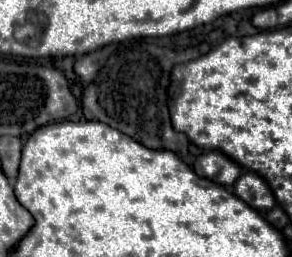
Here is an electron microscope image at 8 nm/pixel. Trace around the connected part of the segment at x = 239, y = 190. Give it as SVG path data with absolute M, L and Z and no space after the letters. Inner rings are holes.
M255 173L241 175L241 179L237 179L237 183L233 185L233 193L241 201L249 203L249 207L253 207L255 211L269 211L275 205L275 197L271 195L269 187Z

